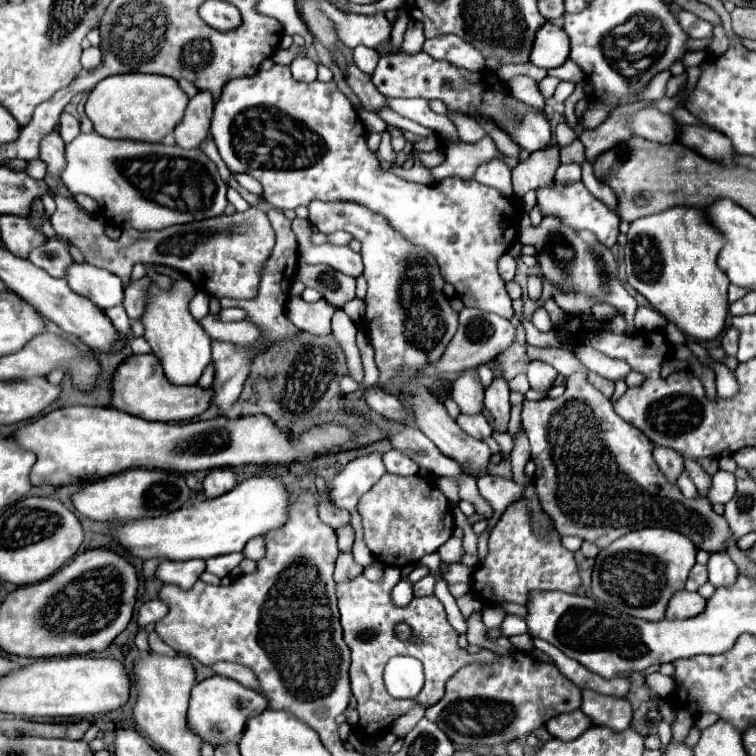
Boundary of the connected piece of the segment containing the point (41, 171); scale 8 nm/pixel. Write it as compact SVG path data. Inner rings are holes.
M38 160L38 162L26 162L24 172L30 174L32 178L44 178L46 176L46 164L42 160Z

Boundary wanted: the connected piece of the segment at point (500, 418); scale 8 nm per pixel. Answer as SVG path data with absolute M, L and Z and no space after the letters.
M494 378L494 382L486 390L486 410L492 416L492 428L494 432L506 432L508 420L510 420L510 402L508 402L510 390L504 378Z

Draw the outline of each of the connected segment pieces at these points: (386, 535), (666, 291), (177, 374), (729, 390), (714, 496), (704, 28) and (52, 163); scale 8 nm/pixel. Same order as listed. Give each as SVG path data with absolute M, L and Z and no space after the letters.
M386 474L358 502L364 524L364 542L380 562L388 566L406 566L422 556L436 552L452 536L454 516L446 496L420 476Z
M674 206L660 214L652 214L640 220L634 220L628 230L626 244L626 274L628 284L640 292L654 310L658 310L668 322L676 324L678 330L696 342L710 342L718 338L726 326L728 318L728 286L730 280L718 268L716 258L724 246L722 234L706 224L702 210L692 210L684 206Z
M174 280L170 290L160 288L156 282L150 282L146 310L140 318L144 326L144 338L152 346L152 352L162 362L166 378L176 384L196 384L202 370L210 362L210 336L198 326L198 320L190 314L188 302L196 294L196 286L190 280Z
M710 362L710 367L715 371L717 394L722 398L730 398L739 391L739 384L733 374L733 371L728 369L720 362Z
M718 470L712 476L712 488L710 488L710 502L712 504L726 504L734 496L734 486L736 486L736 476L724 470Z
M682 10L678 16L678 22L682 26L682 30L690 36L690 38L710 38L712 36L712 26L708 22L704 22L702 18Z
M52 130L44 140L42 140L42 154L40 158L48 164L48 174L52 174L60 182L60 172L64 168L64 142L60 138L58 130Z

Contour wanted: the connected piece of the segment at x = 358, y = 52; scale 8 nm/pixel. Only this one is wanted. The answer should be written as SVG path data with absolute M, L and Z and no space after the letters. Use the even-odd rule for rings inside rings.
M356 46L353 49L354 64L362 70L362 72L371 75L378 64L378 52L374 48L366 48L366 46Z

